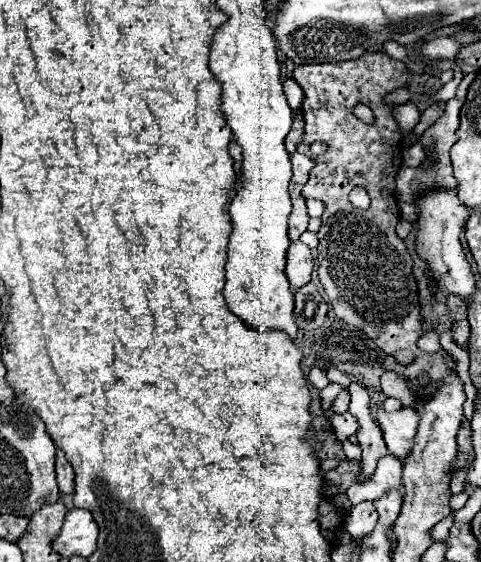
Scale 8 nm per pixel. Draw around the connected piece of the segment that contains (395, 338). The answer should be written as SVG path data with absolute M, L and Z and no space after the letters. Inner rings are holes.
M365 51L359 59L343 63L323 65L297 65L293 79L303 87L303 119L305 135L297 147L299 153L313 159L315 167L303 187L303 197L313 197L325 203L319 235L319 281L327 293L327 299L339 319L365 331L387 355L401 349L415 353L415 361L401 365L395 359L387 359L385 367L397 371L409 381L409 387L421 401L431 397L441 379L453 367L453 361L439 353L421 353L417 339L423 333L423 321L417 301L417 283L413 279L413 261L405 243L397 237L395 225L399 221L399 207L395 201L395 177L401 167L401 131L391 115L391 107L383 103L383 97L397 87L407 87L411 75L407 65L391 59L383 51ZM363 103L371 107L375 121L363 123L353 115L353 107ZM313 141L325 141L329 151L325 155L313 155L309 145ZM355 187L365 187L371 197L367 211L355 209L349 203L349 193Z

